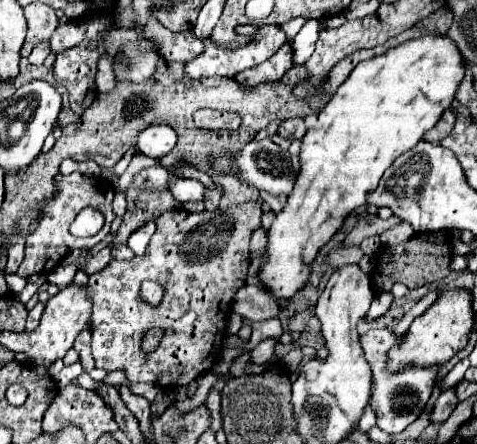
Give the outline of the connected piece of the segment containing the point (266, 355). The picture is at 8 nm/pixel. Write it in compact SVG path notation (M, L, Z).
M264 339L260 345L256 345L252 349L252 363L256 365L266 365L268 359L274 355L274 347L276 347L276 339Z

